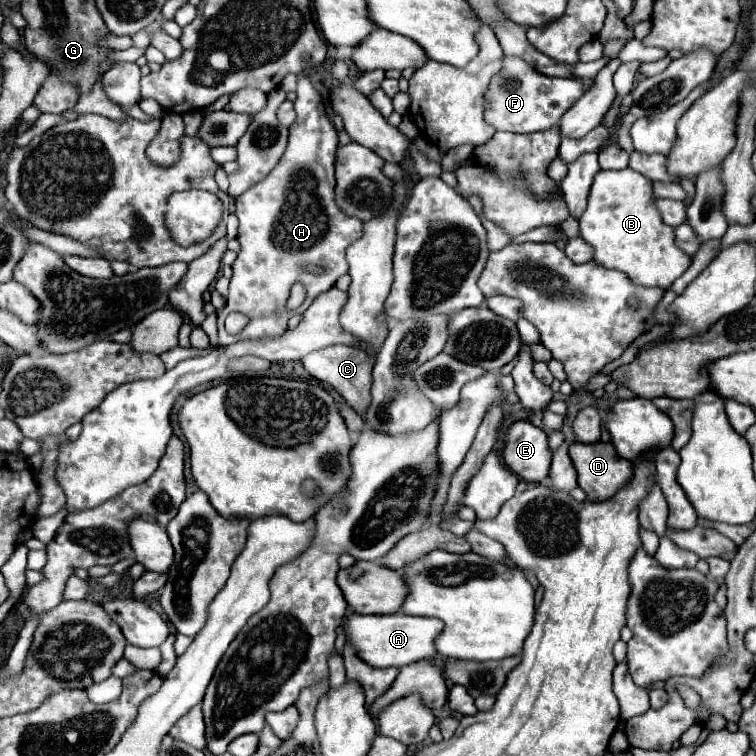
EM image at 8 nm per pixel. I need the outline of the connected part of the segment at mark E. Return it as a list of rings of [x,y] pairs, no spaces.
[[[515,421],[509,425],[505,431],[501,455],[505,465],[515,475],[523,477],[523,481],[539,483],[547,477],[547,469],[551,465],[547,435],[529,421]]]

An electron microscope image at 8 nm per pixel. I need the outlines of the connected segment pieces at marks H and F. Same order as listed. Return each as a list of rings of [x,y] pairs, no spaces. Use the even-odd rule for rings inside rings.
[[[307,71],[299,73],[299,85],[297,85],[297,101],[295,101],[295,111],[297,119],[289,127],[289,141],[283,157],[275,165],[275,169],[259,183],[249,187],[243,195],[235,199],[237,207],[237,217],[239,217],[239,255],[233,263],[233,277],[229,283],[229,295],[227,295],[227,305],[217,313],[217,325],[219,325],[219,345],[231,345],[243,339],[259,339],[265,335],[281,335],[287,331],[287,321],[295,313],[305,313],[305,309],[311,305],[311,301],[331,289],[335,281],[347,273],[347,259],[345,259],[345,249],[351,241],[355,241],[361,233],[361,221],[355,217],[345,215],[337,203],[335,203],[335,149],[337,149],[337,131],[331,125],[325,105],[321,95],[313,89],[311,81],[307,79]],[[307,265],[317,265],[321,269],[319,275],[309,273],[305,267]],[[301,281],[307,289],[307,299],[303,305],[295,311],[287,309],[287,299],[289,299],[289,289],[293,283]],[[231,311],[239,311],[249,315],[249,323],[245,329],[237,335],[229,335],[223,327],[225,317]]]
[[[503,57],[501,71],[493,75],[489,89],[485,93],[485,119],[497,131],[511,133],[533,133],[545,131],[559,123],[563,113],[575,105],[583,95],[583,83],[579,79],[561,79],[561,77],[543,77],[537,69],[527,65],[521,57]]]

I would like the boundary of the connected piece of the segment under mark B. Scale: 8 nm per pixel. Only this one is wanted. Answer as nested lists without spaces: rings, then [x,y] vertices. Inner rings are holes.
[[[631,167],[621,171],[599,171],[589,193],[589,205],[579,219],[581,237],[595,249],[595,261],[607,269],[621,271],[631,283],[669,289],[691,265],[691,257],[675,245],[675,229],[665,225],[655,207],[653,183]]]

